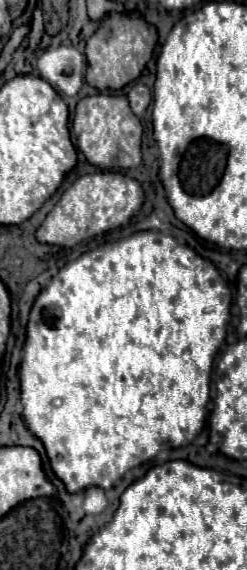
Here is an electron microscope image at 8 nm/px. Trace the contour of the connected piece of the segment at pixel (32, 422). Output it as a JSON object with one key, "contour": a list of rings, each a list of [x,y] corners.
{"contour":[[[159,230],[135,232],[129,238],[119,242],[106,242],[91,251],[85,252],[77,260],[65,264],[59,274],[41,290],[37,296],[29,324],[27,324],[27,340],[23,346],[21,360],[21,404],[23,418],[29,430],[45,444],[49,462],[57,478],[61,478],[67,486],[67,492],[79,492],[89,486],[101,486],[109,490],[117,478],[121,478],[127,470],[151,460],[157,452],[187,446],[205,426],[205,412],[210,400],[211,368],[213,358],[219,353],[227,336],[227,327],[231,318],[231,290],[227,282],[221,278],[219,270],[205,258],[201,258],[189,246],[179,244],[173,236],[163,234]]]}

